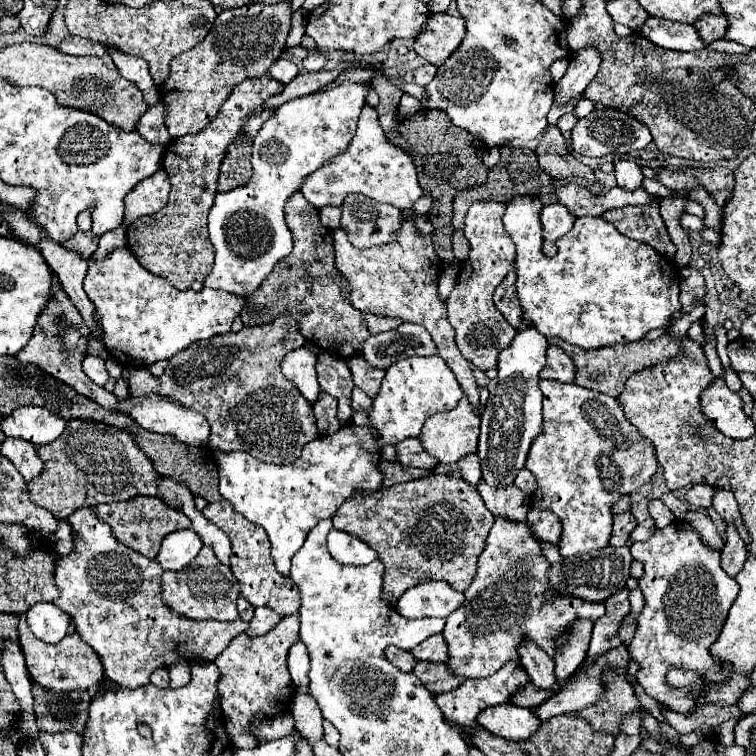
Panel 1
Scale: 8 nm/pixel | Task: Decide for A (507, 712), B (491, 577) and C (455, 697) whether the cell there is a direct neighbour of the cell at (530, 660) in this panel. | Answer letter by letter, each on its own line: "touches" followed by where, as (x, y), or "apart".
A: apart
B: touches (535, 643)
C: touches (525, 670)

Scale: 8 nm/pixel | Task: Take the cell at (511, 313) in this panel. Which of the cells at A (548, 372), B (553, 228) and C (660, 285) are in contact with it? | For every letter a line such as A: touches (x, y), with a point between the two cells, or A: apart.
A: apart
B: apart
C: touches (516, 290)

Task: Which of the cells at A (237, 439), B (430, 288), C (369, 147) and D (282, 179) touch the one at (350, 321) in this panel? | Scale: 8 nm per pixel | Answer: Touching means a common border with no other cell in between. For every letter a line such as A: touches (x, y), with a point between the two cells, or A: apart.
A: touches (276, 317)
B: touches (348, 288)
C: touches (308, 201)
D: touches (292, 244)

